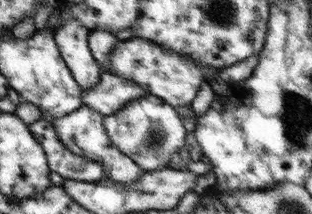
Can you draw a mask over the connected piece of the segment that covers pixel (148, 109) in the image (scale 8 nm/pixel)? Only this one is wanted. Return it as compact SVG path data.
M152 95L131 100L116 114L105 116L104 128L116 148L131 157L141 170L147 172L169 168L169 163L177 157L188 137L176 107Z

